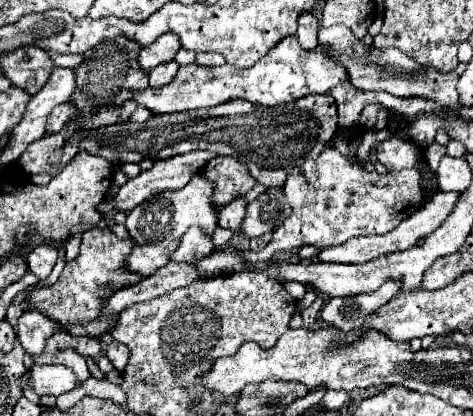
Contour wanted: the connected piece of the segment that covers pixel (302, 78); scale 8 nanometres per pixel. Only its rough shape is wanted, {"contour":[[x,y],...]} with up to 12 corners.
{"contour":[[284,37],[256,65],[186,65],[136,91],[152,113],[246,99],[280,107],[348,81],[324,47]]}

